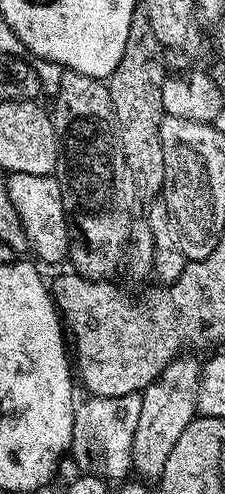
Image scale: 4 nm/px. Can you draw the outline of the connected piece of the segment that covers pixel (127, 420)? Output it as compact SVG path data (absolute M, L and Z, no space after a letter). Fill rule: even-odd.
M142 393L117 396L88 397L87 401L80 401L74 412L74 438L72 440L72 453L79 459L85 460L89 451L97 451L100 455L102 473L108 478L125 477L132 471L133 437L137 432L138 419L141 418Z

